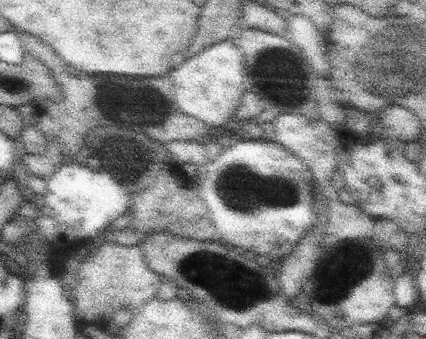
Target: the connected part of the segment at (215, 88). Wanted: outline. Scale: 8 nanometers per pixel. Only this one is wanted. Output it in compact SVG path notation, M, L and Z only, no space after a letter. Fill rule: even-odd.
M234 38L208 46L200 54L194 54L184 64L176 66L172 74L174 84L174 102L182 114L202 120L204 128L224 128L232 118L236 108L246 94L246 66L242 50L234 46Z

